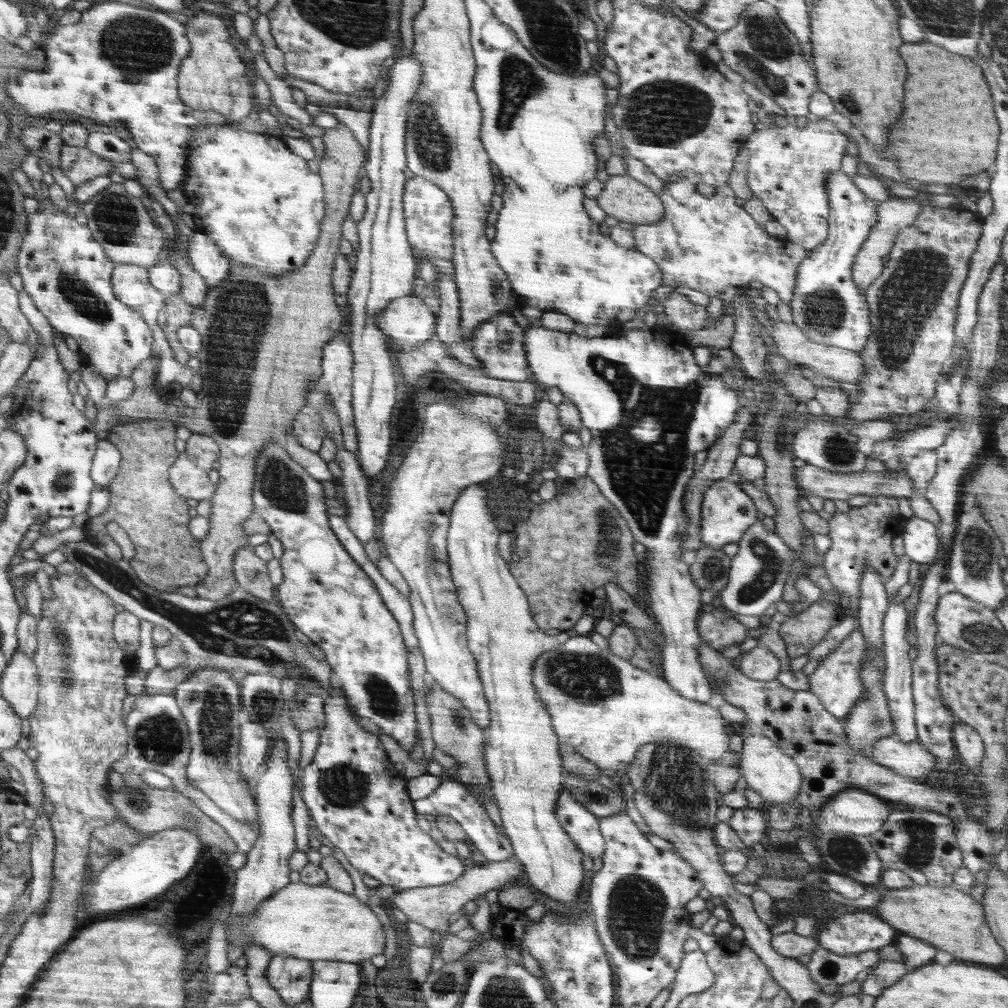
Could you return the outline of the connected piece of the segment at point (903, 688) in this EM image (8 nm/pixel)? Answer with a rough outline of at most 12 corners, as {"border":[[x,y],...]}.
{"border":[[890,602],[884,694],[902,742],[917,740],[908,612]]}

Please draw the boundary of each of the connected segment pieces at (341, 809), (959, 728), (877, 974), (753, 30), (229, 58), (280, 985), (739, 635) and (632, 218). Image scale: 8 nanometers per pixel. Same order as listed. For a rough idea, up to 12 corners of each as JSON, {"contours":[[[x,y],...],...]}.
{"contours":[[[337,681],[302,793],[312,825],[394,893],[472,862],[422,830],[386,742]],[[957,722],[952,740],[968,768],[981,765],[985,743],[974,727]],[[880,960],[862,982],[864,994],[880,996],[908,968]],[[759,1],[714,41],[726,66],[788,114],[818,81],[776,7]],[[223,16],[186,18],[183,101],[242,122],[252,92]],[[273,954],[266,979],[286,1002],[311,998],[312,963]],[[709,608],[697,621],[700,638],[718,652],[742,644],[748,628]],[[628,174],[604,177],[595,201],[632,225],[665,214],[658,194]]]}

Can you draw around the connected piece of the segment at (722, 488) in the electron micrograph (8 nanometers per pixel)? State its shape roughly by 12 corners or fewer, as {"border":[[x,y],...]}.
{"border":[[728,478],[702,502],[702,541],[722,550],[758,520],[757,505]]}

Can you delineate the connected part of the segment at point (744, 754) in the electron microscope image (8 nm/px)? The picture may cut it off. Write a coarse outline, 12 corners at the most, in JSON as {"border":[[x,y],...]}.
{"border":[[750,728],[736,755],[747,788],[772,803],[792,802],[800,767]]}

